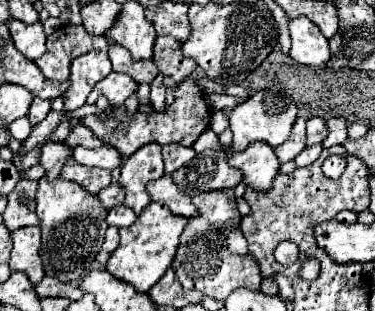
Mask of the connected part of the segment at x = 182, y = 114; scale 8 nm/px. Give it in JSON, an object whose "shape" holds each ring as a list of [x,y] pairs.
{"shape":[[[186,79],[174,89],[174,103],[168,105],[166,111],[152,111],[152,113],[138,111],[134,117],[131,117],[127,113],[125,105],[114,108],[116,118],[112,124],[111,118],[108,117],[103,121],[98,114],[88,115],[80,121],[86,127],[90,127],[103,142],[107,141],[111,143],[112,147],[116,147],[120,151],[120,155],[124,155],[124,157],[132,155],[136,149],[140,149],[142,145],[148,145],[148,143],[160,143],[160,145],[180,143],[180,145],[190,147],[208,129],[210,119],[212,119],[212,107],[196,79]]]}

